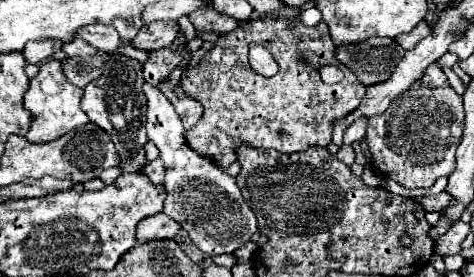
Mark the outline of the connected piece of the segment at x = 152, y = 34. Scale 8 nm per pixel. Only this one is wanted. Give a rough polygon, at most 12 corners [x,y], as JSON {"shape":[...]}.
{"shape":[[153,22],[133,38],[145,52],[167,48],[177,22]]}

